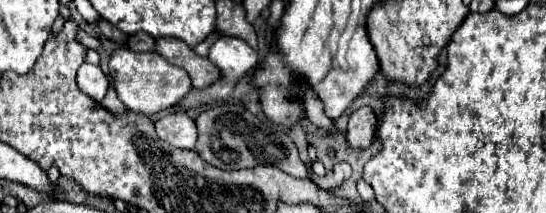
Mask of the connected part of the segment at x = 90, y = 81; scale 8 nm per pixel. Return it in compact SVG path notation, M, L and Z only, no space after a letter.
M83 63L77 71L77 85L85 95L95 101L101 101L109 89L109 79L103 75L99 65Z

